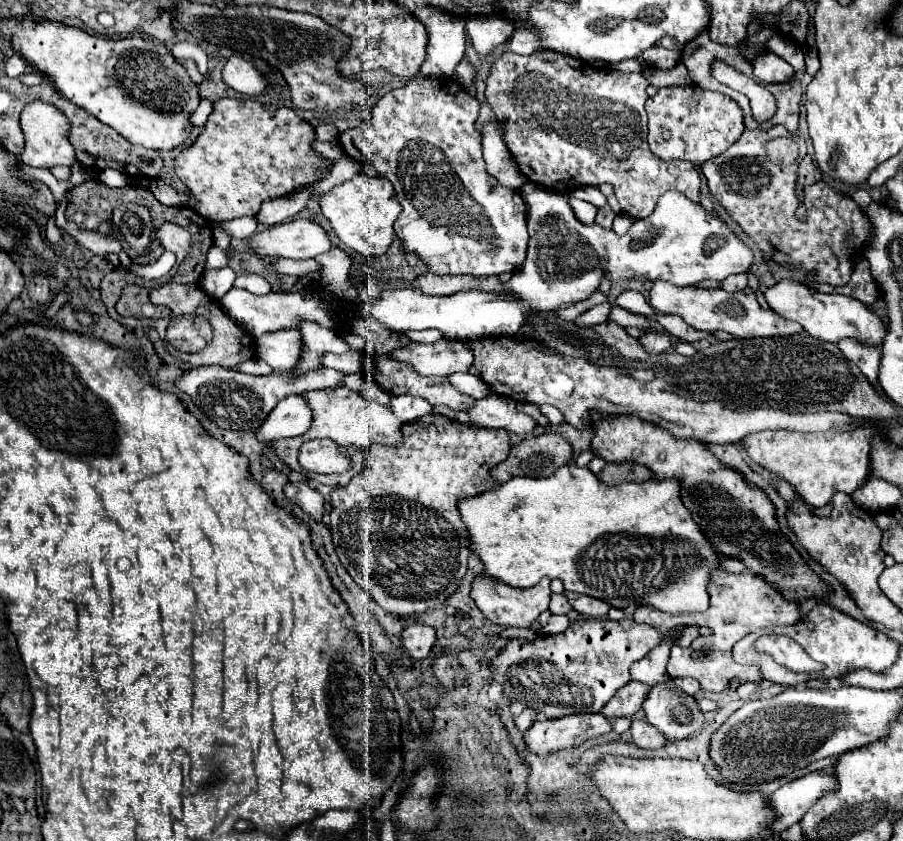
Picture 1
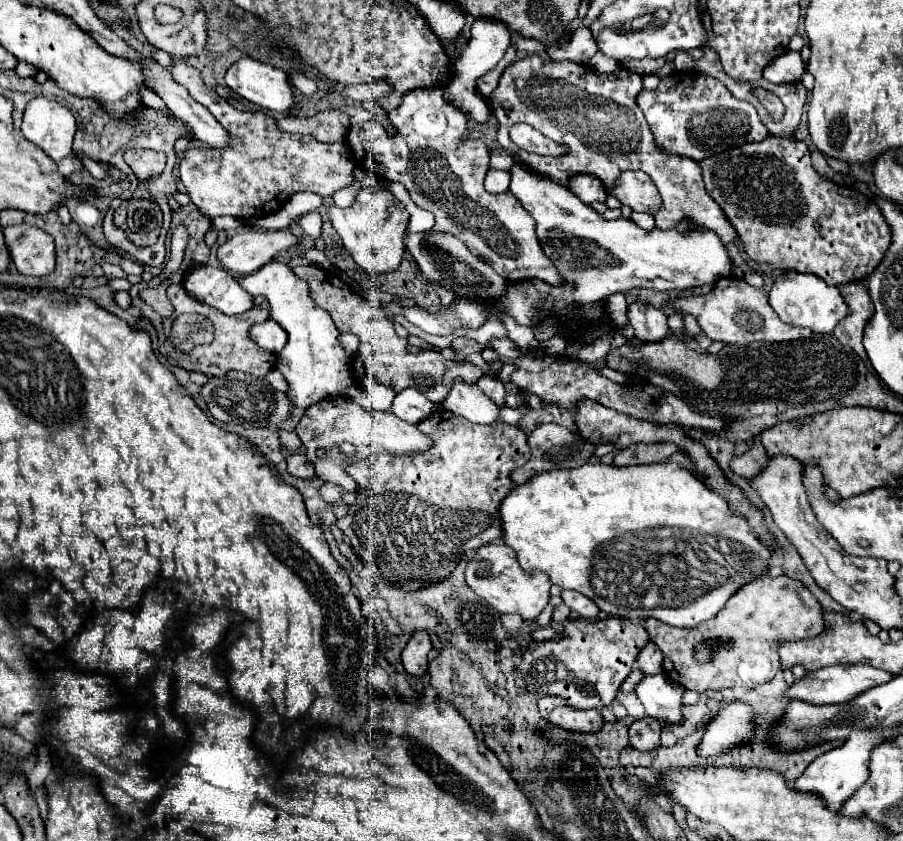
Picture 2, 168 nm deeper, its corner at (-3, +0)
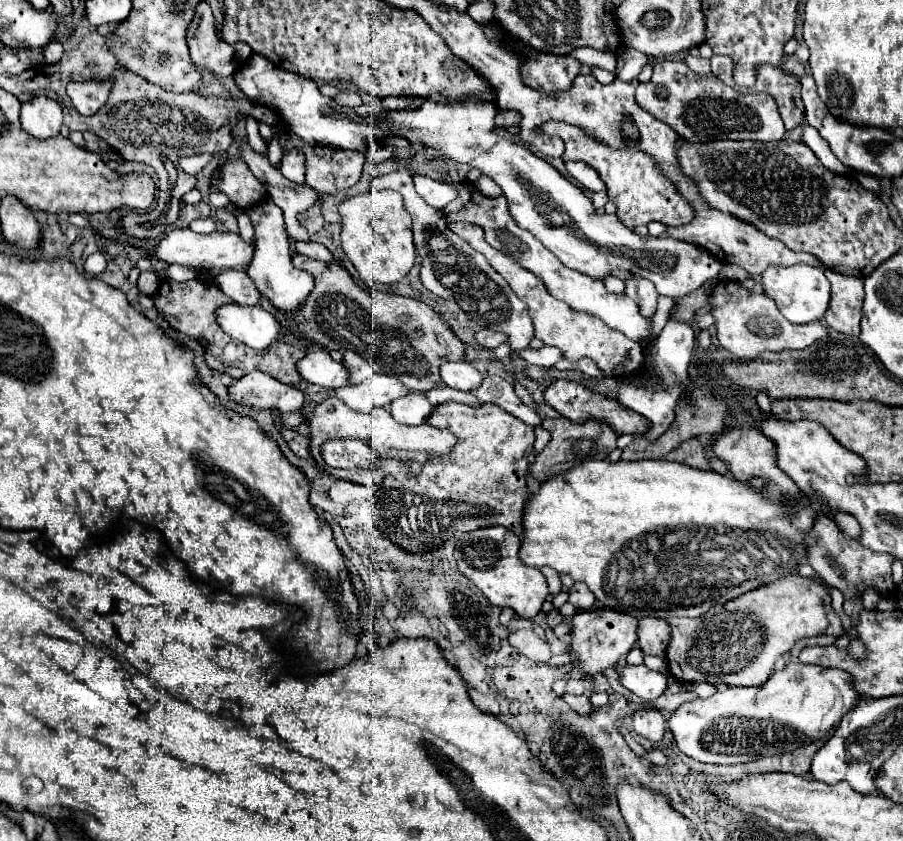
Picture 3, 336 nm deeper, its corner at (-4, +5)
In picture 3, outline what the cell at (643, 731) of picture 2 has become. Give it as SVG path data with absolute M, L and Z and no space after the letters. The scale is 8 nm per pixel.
M649 708L649 710L639 710L631 716L633 720L633 730L653 742L659 742L665 734L665 718L659 710Z

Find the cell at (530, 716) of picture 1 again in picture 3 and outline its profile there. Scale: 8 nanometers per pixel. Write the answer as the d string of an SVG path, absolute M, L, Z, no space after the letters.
M569 678L569 680L557 680L553 684L553 690L563 696L563 694L585 694L595 690L595 682L589 678Z

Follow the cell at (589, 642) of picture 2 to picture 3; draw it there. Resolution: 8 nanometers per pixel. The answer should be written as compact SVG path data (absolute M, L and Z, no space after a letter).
M611 608L575 614L571 628L571 654L567 664L569 670L575 672L575 678L595 676L603 674L607 668L615 668L637 642L637 622L637 618Z

